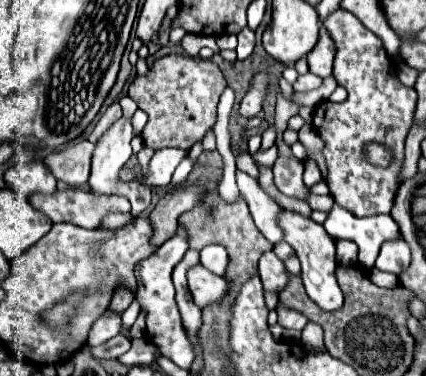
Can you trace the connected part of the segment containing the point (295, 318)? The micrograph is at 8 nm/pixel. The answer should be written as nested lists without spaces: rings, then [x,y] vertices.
[[[276,308],[276,312],[278,312],[278,324],[280,326],[284,326],[284,328],[294,328],[294,330],[300,330],[300,328],[304,328],[304,324],[308,322],[300,312],[296,312],[296,310],[288,310],[288,308]]]

